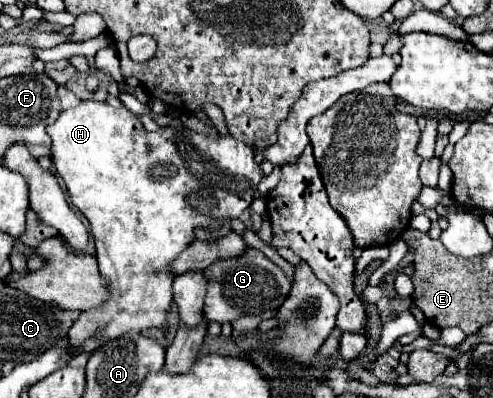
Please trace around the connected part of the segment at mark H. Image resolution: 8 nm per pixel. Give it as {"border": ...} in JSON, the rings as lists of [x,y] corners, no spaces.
{"border":[[[80,101],[80,105],[66,109],[60,113],[60,117],[56,119],[56,123],[52,123],[48,127],[48,135],[52,137],[52,161],[54,167],[58,171],[58,175],[64,179],[70,201],[80,209],[80,213],[88,219],[90,223],[90,231],[94,237],[94,245],[96,245],[96,257],[98,257],[98,265],[100,265],[100,273],[102,277],[108,281],[110,285],[110,299],[102,305],[96,307],[92,311],[84,311],[80,315],[80,319],[70,327],[70,345],[72,351],[84,351],[84,353],[94,353],[98,351],[106,341],[118,339],[126,333],[144,333],[148,329],[154,327],[162,327],[166,321],[166,315],[170,311],[172,305],[172,281],[174,281],[174,273],[172,273],[172,261],[196,239],[194,229],[196,227],[210,227],[212,221],[222,221],[222,219],[238,219],[242,215],[244,209],[250,207],[250,203],[254,201],[254,193],[258,189],[258,183],[266,177],[262,173],[262,169],[258,167],[258,163],[254,161],[254,149],[238,139],[234,139],[232,135],[220,135],[218,139],[210,139],[206,133],[196,133],[188,127],[162,127],[156,133],[150,133],[142,127],[140,119],[136,115],[132,115],[126,107],[112,107],[108,103],[102,101]]]}

